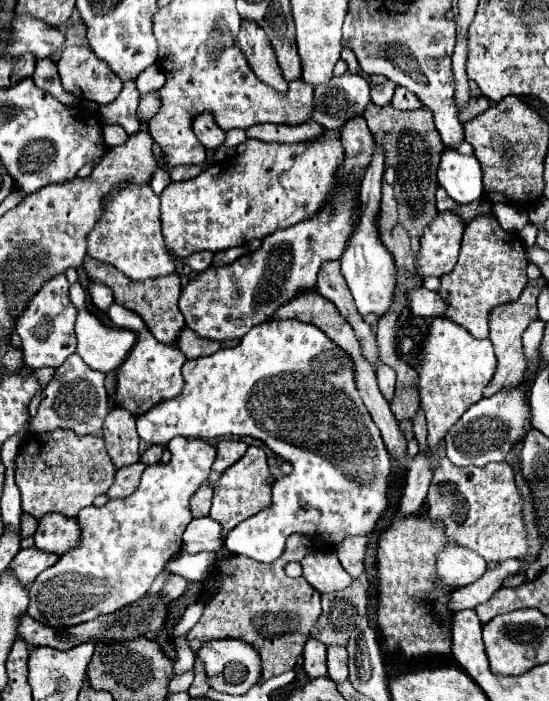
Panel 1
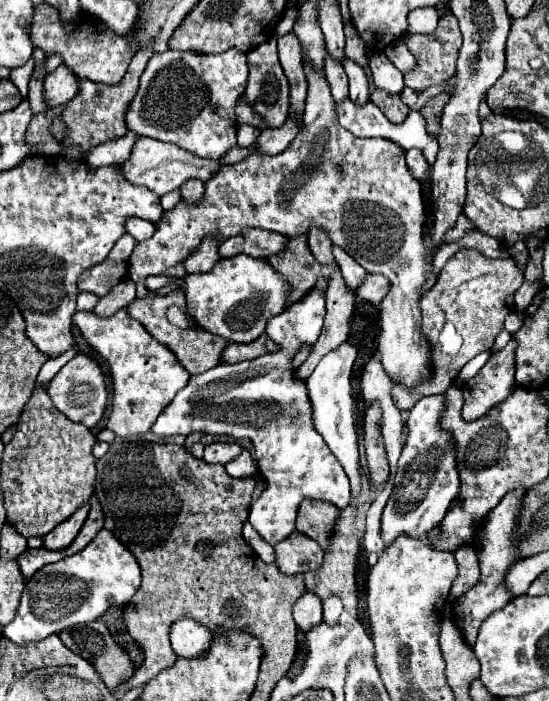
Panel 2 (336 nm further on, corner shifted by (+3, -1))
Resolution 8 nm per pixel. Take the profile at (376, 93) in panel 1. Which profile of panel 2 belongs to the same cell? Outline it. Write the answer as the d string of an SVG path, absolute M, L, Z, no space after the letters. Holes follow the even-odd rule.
M376 54L370 58L370 70L376 88L390 90L392 94L398 94L404 88L402 72L390 64L390 60L384 54Z

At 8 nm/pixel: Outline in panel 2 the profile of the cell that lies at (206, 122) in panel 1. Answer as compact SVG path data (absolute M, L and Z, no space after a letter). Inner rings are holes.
M232 48L220 54L166 50L150 58L140 90L128 108L128 130L172 142L200 158L222 158L237 144L236 102L248 80L248 58Z

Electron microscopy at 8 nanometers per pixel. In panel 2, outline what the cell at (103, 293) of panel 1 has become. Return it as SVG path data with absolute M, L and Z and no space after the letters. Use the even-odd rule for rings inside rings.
M80 292L78 294L78 310L92 310L94 306L96 306L96 302L98 302L98 296L96 294L92 294L92 292Z

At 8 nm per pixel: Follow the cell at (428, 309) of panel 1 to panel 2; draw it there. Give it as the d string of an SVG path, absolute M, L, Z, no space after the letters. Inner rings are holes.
M366 274L364 282L356 288L356 296L372 304L382 302L384 294L388 294L388 280L380 274Z

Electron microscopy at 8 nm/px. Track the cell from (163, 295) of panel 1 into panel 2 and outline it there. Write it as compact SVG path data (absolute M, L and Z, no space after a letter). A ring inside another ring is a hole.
M176 290L176 292L170 292L166 296L154 296L152 292L146 296L146 298L136 298L126 310L132 318L136 318L140 324L144 324L144 328L158 340L158 342L164 342L178 358L178 362L182 362L182 366L190 372L190 374L202 374L218 364L222 364L222 350L230 344L230 340L222 338L222 336L216 336L216 334L210 334L206 330L202 330L200 326L188 326L188 328L182 328L182 326L176 326L168 320L168 308L170 306L178 306L180 310L186 310L186 300L184 300L184 292L182 290Z

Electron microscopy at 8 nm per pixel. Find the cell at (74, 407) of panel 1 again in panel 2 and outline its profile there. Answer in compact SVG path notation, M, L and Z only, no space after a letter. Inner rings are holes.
M78 354L66 366L62 366L62 370L50 380L48 394L50 394L52 402L56 404L56 408L66 418L70 418L72 422L80 422L88 428L92 428L100 422L100 418L104 416L104 410L106 410L106 402L108 402L108 390L106 390L102 370L92 358L88 358L84 354Z

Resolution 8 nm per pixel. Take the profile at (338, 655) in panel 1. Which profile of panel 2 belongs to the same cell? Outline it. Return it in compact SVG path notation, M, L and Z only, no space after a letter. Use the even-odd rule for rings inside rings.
M336 594L328 596L324 600L324 620L332 624L332 622L336 622L336 618L340 614L342 614L342 600L340 600L340 596L336 596Z

